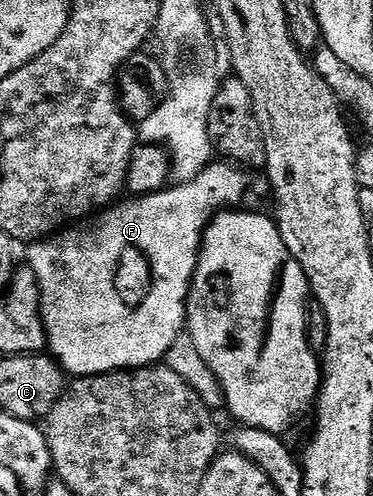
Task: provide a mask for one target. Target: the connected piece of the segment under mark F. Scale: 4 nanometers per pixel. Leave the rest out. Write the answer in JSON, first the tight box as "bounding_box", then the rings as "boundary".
{"bounding_box":[24,160,247,375],"boundary":[[[218,160],[196,175],[193,181],[174,184],[174,187],[171,185],[152,194],[131,197],[129,199],[131,202],[119,201],[61,232],[55,232],[39,241],[29,243],[24,258],[25,261],[30,261],[27,262],[29,269],[34,270],[38,277],[38,287],[42,293],[42,323],[46,325],[46,345],[49,353],[67,375],[111,374],[113,370],[133,370],[140,366],[152,366],[165,359],[168,348],[172,348],[172,344],[183,333],[186,325],[186,298],[190,294],[190,279],[193,278],[194,268],[198,265],[198,251],[202,245],[204,227],[215,214],[227,208],[237,207],[241,203],[238,201],[246,194],[245,172],[247,173],[245,169],[229,161]]]}

